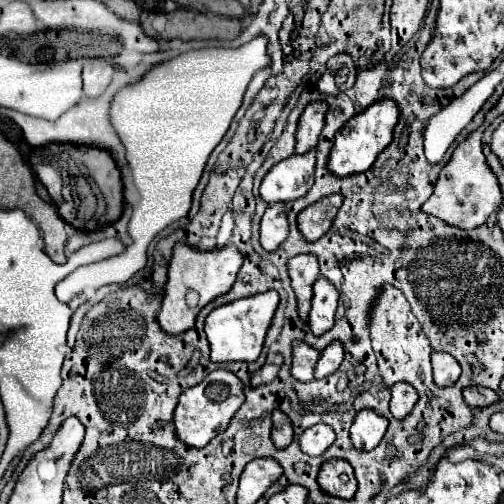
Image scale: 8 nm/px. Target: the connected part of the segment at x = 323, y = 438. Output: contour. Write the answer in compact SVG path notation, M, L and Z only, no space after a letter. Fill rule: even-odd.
M320 423L320 425L314 425L314 427L306 429L300 435L300 449L310 457L318 457L334 443L334 439L336 439L334 429Z

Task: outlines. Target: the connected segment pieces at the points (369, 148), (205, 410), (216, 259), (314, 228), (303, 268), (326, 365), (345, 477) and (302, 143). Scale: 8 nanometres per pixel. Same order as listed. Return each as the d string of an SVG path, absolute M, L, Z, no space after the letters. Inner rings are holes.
M390 99L388 101L376 101L366 111L354 115L344 125L344 131L336 133L336 141L334 141L334 147L332 147L330 157L328 157L328 171L336 177L348 177L348 175L368 171L372 167L372 163L376 161L376 157L388 145L388 139L392 139L392 129L396 125L396 121L398 121L398 107Z
M226 369L212 371L204 381L186 389L180 395L178 405L174 409L174 427L178 439L188 447L206 447L212 437L216 437L228 427L232 415L240 409L242 403L244 403L242 381L232 371Z
M176 243L174 247L174 257L168 265L168 281L164 285L164 299L162 299L162 309L158 313L158 323L160 329L170 335L182 335L184 331L192 329L196 315L200 313L202 307L206 307L210 301L214 301L218 295L224 295L230 291L236 273L242 265L242 255L236 247L224 247L224 249L214 249L214 251L198 251L188 247L186 243ZM188 291L198 293L196 305L188 305Z
M328 195L298 213L298 231L308 243L318 241L332 225L336 211L342 205L342 195Z
M296 255L288 261L288 275L292 279L292 289L298 299L298 315L302 321L308 321L310 299L312 299L312 285L320 275L318 261L312 255Z
M340 341L330 343L330 345L328 345L328 347L322 351L320 361L316 363L314 377L316 377L316 379L322 379L322 377L326 377L326 375L334 373L334 371L340 367L342 359L344 359L344 349L342 349Z
M330 459L322 463L322 469L318 473L318 483L324 493L340 499L352 499L358 485L350 463L342 459Z
M324 101L310 103L304 109L304 113L300 115L300 121L298 121L298 129L296 129L296 151L294 153L302 155L316 147L320 131L324 127L326 109L328 109L328 105Z

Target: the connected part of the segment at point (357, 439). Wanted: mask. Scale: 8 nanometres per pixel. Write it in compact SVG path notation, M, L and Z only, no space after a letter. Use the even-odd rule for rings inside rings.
M364 409L356 415L356 419L350 427L350 439L356 449L372 451L372 449L376 449L376 445L380 445L386 429L388 429L386 417L374 413L372 409Z

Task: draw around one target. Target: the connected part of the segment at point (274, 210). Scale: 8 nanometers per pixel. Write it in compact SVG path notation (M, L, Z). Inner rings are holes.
M274 203L262 215L260 225L260 245L266 251L276 251L280 243L288 237L288 221L280 203Z

